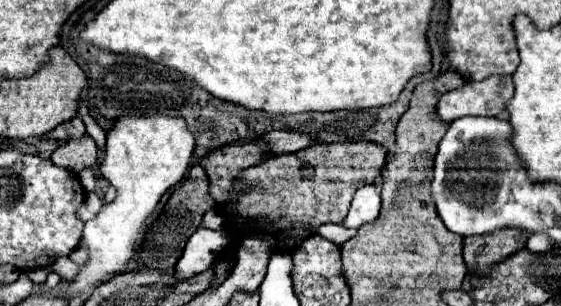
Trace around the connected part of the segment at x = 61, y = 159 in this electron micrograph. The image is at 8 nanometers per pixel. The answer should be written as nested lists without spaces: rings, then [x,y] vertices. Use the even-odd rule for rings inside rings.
[[[84,135],[78,141],[68,141],[66,145],[58,147],[52,153],[52,163],[72,173],[80,173],[82,169],[92,167],[96,163],[96,157],[98,157],[98,149],[94,139],[90,135]]]

